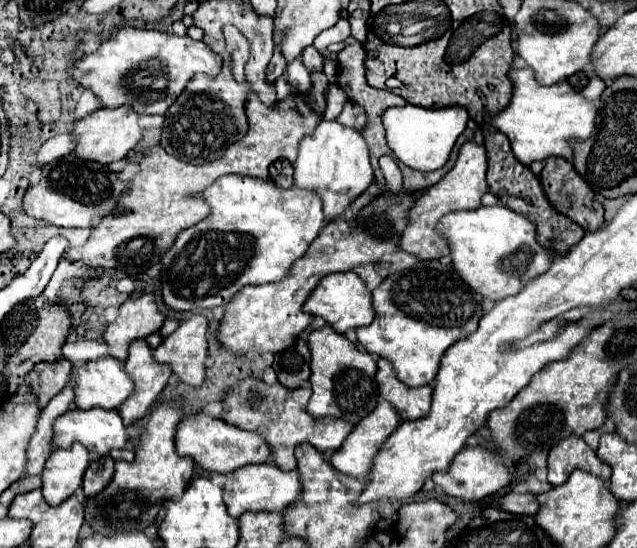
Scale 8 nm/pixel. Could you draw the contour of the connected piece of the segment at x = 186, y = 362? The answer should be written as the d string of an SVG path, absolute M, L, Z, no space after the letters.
M192 315L152 351L152 357L158 363L166 363L178 381L200 387L204 381L204 359L208 357L206 333L208 321L202 315Z

